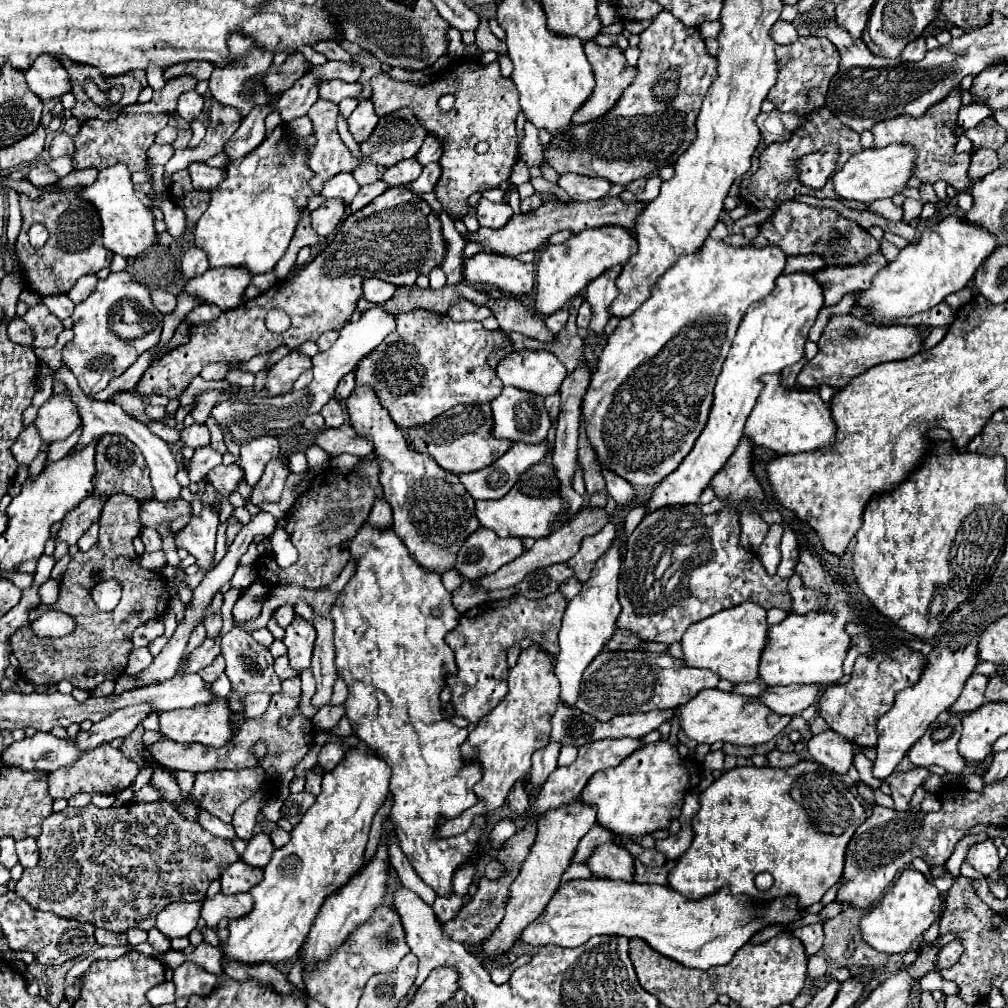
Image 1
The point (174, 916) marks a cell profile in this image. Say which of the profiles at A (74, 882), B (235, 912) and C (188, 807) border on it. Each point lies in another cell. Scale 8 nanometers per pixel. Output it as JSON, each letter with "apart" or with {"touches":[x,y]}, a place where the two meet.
{"A":{"touches":[174,902]},"B":{"touches":[201,908]},"C":"apart"}

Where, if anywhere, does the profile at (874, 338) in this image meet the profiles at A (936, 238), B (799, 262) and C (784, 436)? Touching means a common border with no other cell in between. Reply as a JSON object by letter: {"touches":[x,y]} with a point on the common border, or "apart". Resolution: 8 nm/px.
{"A":{"touches":[875,324]},"B":"apart","C":{"touches":[806,388]}}

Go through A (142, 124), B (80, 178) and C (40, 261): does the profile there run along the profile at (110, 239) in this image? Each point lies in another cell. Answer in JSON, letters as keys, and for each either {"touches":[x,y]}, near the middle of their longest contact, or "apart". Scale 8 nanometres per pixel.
{"A":{"touches":[117,163]},"B":{"touches":[93,181]},"C":{"touches":[99,218]}}

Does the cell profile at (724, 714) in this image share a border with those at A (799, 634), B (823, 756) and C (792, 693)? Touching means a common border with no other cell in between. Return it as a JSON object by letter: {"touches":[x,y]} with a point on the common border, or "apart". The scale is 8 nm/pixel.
{"A":"apart","B":"apart","C":{"touches":[771,709]}}

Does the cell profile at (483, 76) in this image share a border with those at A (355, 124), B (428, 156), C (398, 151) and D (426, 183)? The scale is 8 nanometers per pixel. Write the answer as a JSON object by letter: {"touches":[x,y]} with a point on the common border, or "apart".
{"A":{"touches":[373,109]},"B":{"touches":[441,144]},"C":{"touches":[413,112]},"D":{"touches":[439,177]}}

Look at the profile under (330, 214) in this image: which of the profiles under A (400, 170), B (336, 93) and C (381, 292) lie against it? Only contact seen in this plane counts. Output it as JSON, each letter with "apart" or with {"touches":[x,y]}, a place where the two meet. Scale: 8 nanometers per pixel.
{"A":"apart","B":"apart","C":"apart"}

